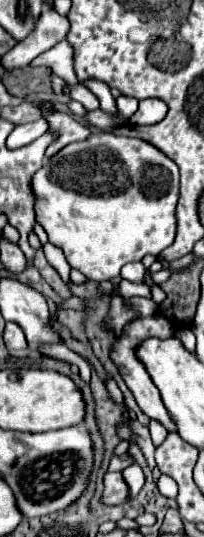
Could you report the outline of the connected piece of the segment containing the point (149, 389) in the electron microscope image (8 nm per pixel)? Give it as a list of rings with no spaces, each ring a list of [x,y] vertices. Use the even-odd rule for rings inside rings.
[[[154,314],[154,316],[148,316],[148,318],[130,320],[130,322],[122,328],[122,332],[114,338],[114,344],[112,344],[112,350],[110,350],[110,358],[112,358],[112,362],[118,366],[120,376],[124,378],[126,386],[132,390],[132,394],[134,394],[134,398],[136,398],[140,410],[142,410],[148,418],[160,420],[170,432],[176,432],[176,426],[174,426],[174,422],[170,420],[170,416],[168,416],[168,412],[166,412],[166,408],[164,408],[164,404],[162,404],[162,400],[160,400],[158,388],[154,386],[154,382],[150,380],[150,374],[146,372],[144,364],[142,364],[142,362],[138,360],[138,356],[136,356],[136,348],[138,348],[138,344],[142,344],[144,340],[148,340],[148,338],[164,340],[164,338],[172,338],[172,336],[174,336],[174,326],[172,326],[164,316],[160,316],[160,314]]]

